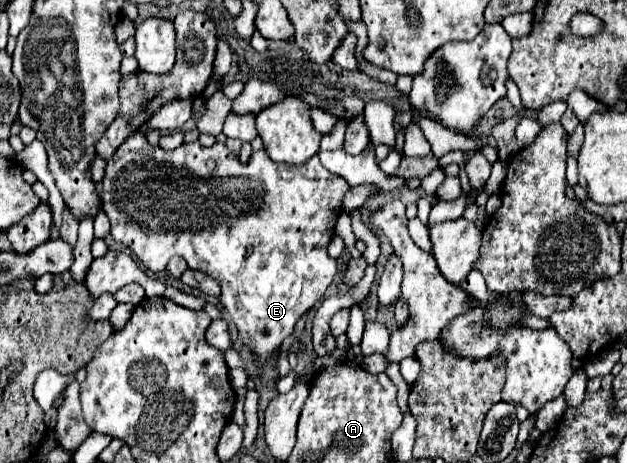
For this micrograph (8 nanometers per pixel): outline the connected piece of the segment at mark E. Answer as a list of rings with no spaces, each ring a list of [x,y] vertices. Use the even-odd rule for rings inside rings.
[[[139,132],[131,134],[117,148],[117,152],[113,154],[113,158],[107,162],[107,172],[105,172],[105,178],[103,178],[101,184],[103,184],[103,210],[105,210],[105,214],[111,220],[111,236],[113,236],[113,240],[123,242],[125,246],[129,246],[135,252],[135,256],[143,262],[143,266],[147,270],[161,272],[163,270],[163,258],[183,256],[193,270],[201,270],[201,272],[209,274],[221,286],[219,302],[223,304],[223,308],[233,318],[243,346],[253,354],[253,358],[259,360],[259,364],[263,368],[261,384],[269,386],[277,378],[277,374],[273,370],[271,356],[277,352],[277,348],[281,346],[281,342],[293,332],[297,320],[309,308],[317,306],[317,302],[323,298],[327,286],[333,282],[333,278],[337,274],[337,260],[327,254],[327,246],[329,246],[329,242],[333,238],[333,228],[335,228],[335,222],[337,222],[337,218],[341,214],[341,200],[343,200],[343,194],[347,192],[349,184],[341,176],[329,172],[321,164],[319,156],[313,156],[313,158],[309,158],[303,164],[281,164],[281,162],[273,162],[267,156],[265,150],[259,150],[259,152],[251,154],[251,158],[249,158],[247,164],[241,164],[239,156],[233,154],[233,152],[229,152],[227,146],[225,146],[225,142],[215,142],[211,148],[203,148],[199,142],[191,142],[191,144],[183,144],[183,146],[171,150],[171,152],[165,152],[161,146],[151,146],[147,142],[147,138],[143,138]]]

